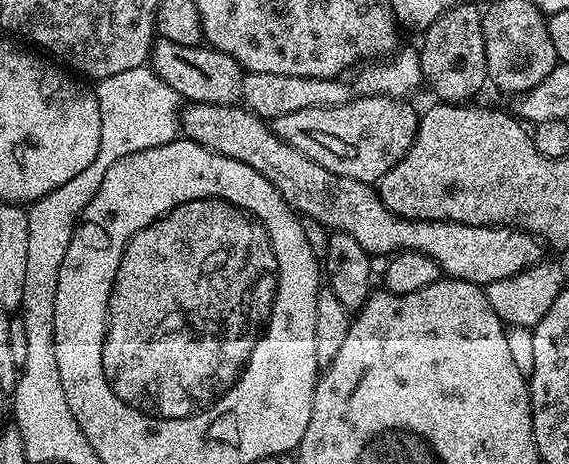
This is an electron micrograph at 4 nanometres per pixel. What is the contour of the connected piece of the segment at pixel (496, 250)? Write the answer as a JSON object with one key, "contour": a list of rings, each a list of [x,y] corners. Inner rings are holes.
{"contour":[[[199,102],[189,103],[180,114],[180,130],[191,142],[256,168],[256,172],[260,172],[264,180],[268,180],[268,184],[272,184],[272,188],[276,188],[276,192],[280,192],[280,196],[284,196],[284,200],[299,215],[312,216],[312,220],[320,220],[320,224],[331,232],[352,236],[352,240],[356,240],[356,244],[360,244],[360,248],[367,250],[371,256],[378,256],[378,254],[393,256],[404,250],[418,250],[424,256],[432,256],[432,260],[436,260],[439,271],[445,277],[459,278],[483,288],[496,280],[516,276],[520,271],[543,261],[543,247],[539,239],[524,230],[515,230],[512,226],[473,226],[459,222],[414,222],[410,218],[396,216],[382,202],[382,197],[378,195],[377,189],[371,183],[352,180],[348,176],[336,176],[336,172],[328,172],[328,168],[316,164],[316,160],[308,160],[304,152],[296,152],[292,144],[276,137],[273,129],[258,115],[246,109],[245,105],[221,106]]]}

